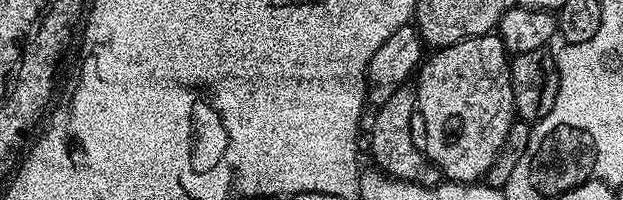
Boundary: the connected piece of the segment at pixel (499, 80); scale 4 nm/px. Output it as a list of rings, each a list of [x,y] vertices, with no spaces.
[[[491,31],[452,46],[437,48],[415,74],[414,90],[418,121],[420,125],[424,124],[422,149],[427,160],[436,165],[448,181],[479,182],[483,178],[480,176],[495,163],[516,117],[510,54],[499,36]]]

